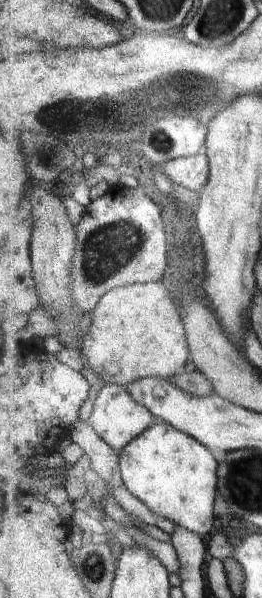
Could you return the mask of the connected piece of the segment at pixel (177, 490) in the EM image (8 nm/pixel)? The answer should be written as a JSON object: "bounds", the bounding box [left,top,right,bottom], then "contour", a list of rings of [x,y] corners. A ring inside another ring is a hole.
{"bounds":[121,421,219,536],"contour":[[[166,421],[151,426],[121,453],[125,486],[168,527],[184,526],[200,536],[219,528],[216,518],[218,460],[209,448]]]}

